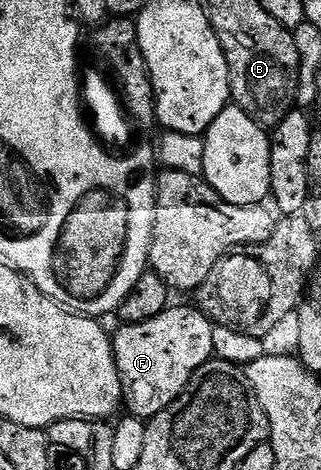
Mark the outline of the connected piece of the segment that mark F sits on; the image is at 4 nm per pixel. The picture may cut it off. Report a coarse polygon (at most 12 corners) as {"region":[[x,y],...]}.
{"region":[[170,306],[112,333],[128,415],[150,421],[214,359],[214,323]]}

